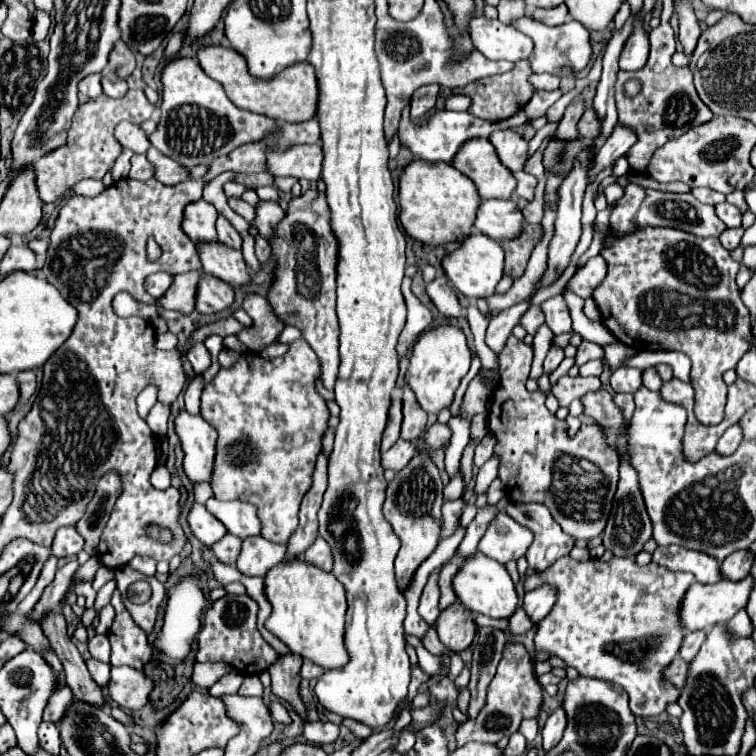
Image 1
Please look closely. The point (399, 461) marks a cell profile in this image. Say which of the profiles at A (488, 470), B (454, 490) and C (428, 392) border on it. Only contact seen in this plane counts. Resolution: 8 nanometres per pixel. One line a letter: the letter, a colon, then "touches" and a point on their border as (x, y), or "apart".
A: apart
B: apart
C: apart

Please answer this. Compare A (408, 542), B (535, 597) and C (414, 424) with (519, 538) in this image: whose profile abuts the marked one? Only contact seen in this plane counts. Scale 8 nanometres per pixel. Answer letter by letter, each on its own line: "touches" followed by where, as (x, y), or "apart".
A: apart
B: apart
C: apart

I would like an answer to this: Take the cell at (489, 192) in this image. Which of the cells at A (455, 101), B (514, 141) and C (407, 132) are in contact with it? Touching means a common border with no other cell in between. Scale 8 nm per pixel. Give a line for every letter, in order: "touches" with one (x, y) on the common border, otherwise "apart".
A: apart
B: touches (498, 156)
C: touches (466, 143)

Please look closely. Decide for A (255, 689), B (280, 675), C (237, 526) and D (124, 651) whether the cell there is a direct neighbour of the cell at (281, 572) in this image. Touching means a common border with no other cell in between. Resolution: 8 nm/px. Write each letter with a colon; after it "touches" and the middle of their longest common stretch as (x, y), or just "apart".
A: apart
B: touches (299, 655)
C: apart
D: apart

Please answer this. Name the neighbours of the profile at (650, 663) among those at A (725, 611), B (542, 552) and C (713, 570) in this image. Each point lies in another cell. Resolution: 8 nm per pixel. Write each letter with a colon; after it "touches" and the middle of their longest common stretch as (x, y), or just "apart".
A: touches (679, 605)
B: touches (550, 564)
C: touches (675, 570)

